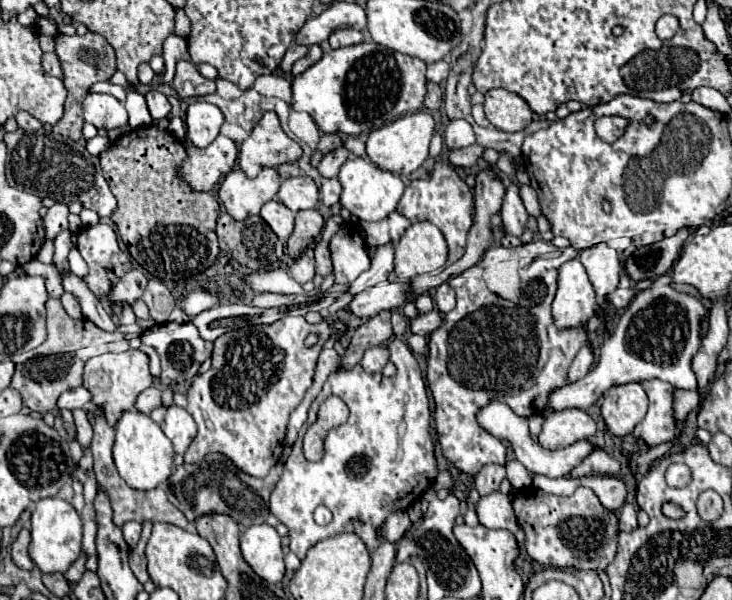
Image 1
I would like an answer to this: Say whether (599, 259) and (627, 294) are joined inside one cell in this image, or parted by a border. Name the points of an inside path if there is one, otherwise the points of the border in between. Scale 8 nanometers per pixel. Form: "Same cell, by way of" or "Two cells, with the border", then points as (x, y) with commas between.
Two cells, with the border (618, 288), (616, 288), (612, 293), (609, 293), (606, 296), (607, 303), (618, 312)

